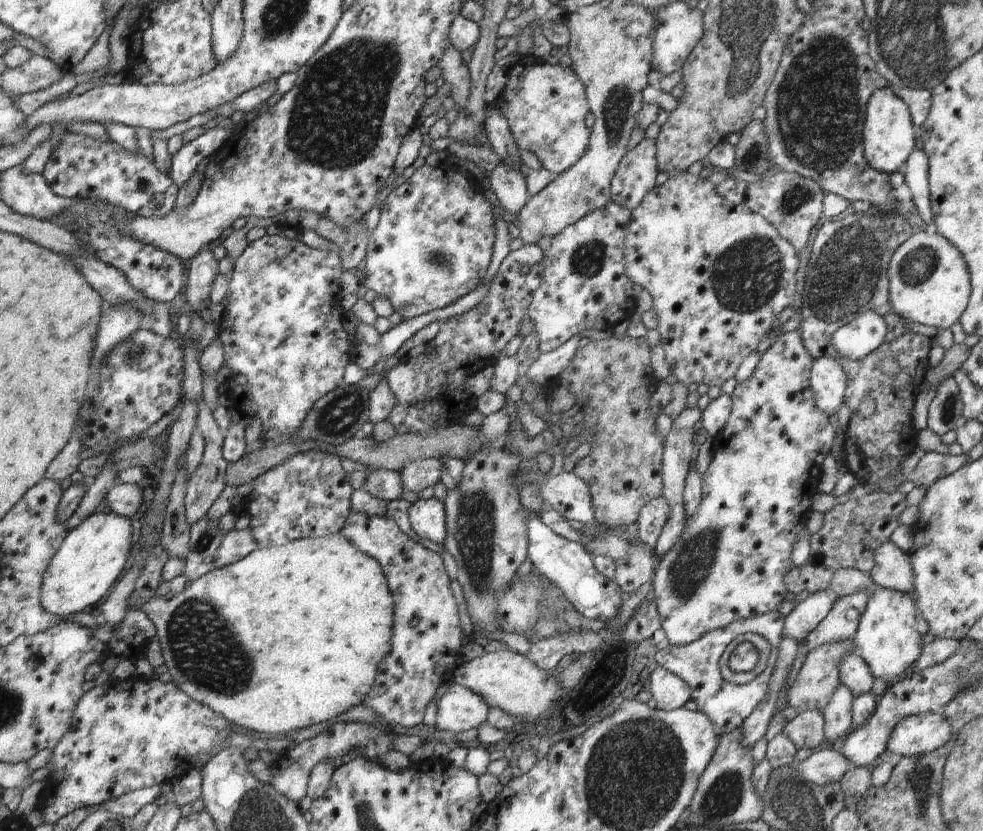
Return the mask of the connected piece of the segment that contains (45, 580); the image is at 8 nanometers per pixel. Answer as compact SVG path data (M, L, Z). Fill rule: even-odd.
M94 513L66 538L42 575L40 602L54 616L65 617L98 605L120 578L132 548L132 522L114 513Z

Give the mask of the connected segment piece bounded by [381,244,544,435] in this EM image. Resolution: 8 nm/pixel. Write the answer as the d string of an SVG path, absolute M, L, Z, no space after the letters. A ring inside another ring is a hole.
M537 244L523 245L516 251L510 251L490 284L490 292L476 308L450 317L450 320L440 324L436 337L426 344L425 350L420 355L401 359L386 375L382 376L381 380L386 380L386 384L396 398L396 408L390 412L387 419L392 422L398 435L426 432L429 428L448 428L450 423L464 423L464 418L475 409L476 404L476 399L464 390L466 378L486 366L495 366L499 362L504 346L519 333L520 320L529 310L534 292L542 284L543 270L544 253Z

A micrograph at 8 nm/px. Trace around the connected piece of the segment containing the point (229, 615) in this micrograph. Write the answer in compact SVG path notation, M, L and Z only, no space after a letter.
M341 533L330 534L322 538L298 539L280 546L256 549L236 564L212 569L202 578L187 584L182 592L170 600L165 596L154 596L136 602L134 608L142 609L142 612L156 627L164 657L161 672L164 678L170 679L194 702L207 706L231 723L240 724L256 733L264 732L264 734L279 736L286 732L294 732L300 728L326 722L354 706L364 704L366 694L374 688L374 680L378 676L378 664L382 664L384 656L390 652L390 636L392 636L392 623L394 622L394 600L388 588L386 576L384 572L381 572L380 564L376 563L366 552L360 552L356 544Z

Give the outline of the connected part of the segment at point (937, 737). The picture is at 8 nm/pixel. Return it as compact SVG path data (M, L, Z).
M940 711L915 714L894 726L887 748L902 757L930 754L942 748L951 734L951 724Z

